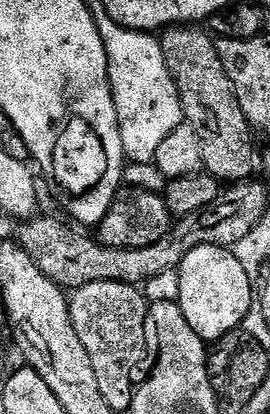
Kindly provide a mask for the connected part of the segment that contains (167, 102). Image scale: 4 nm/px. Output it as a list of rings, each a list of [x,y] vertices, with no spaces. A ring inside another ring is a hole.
[[[131,31],[127,33],[120,48],[111,49],[109,60],[109,84],[113,90],[117,120],[124,144],[124,155],[132,163],[151,165],[160,144],[178,126],[183,125],[185,114],[174,81],[164,60],[162,43],[151,33]],[[163,88],[158,102],[148,98],[148,89]]]

